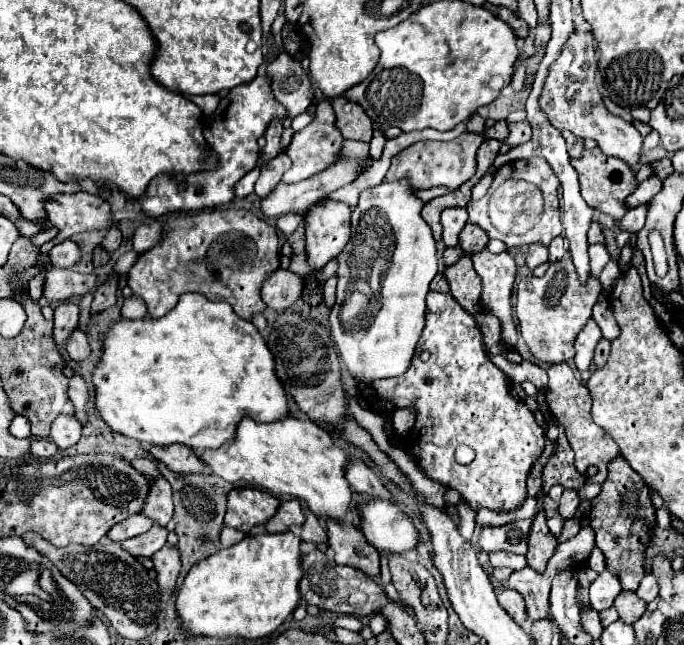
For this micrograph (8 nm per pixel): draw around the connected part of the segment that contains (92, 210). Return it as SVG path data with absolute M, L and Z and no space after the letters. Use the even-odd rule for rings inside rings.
M77 192L77 194L57 194L53 200L47 200L47 212L49 212L49 222L59 228L59 234L55 242L61 242L77 232L87 232L87 230L103 230L103 248L107 252L115 252L121 244L121 230L117 224L111 220L111 208L109 202L103 200L97 194L87 194L87 192Z

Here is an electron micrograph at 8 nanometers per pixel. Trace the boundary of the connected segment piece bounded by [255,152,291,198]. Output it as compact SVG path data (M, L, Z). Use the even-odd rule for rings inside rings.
M281 152L277 158L273 158L267 166L261 168L261 176L259 176L257 184L255 184L255 194L257 194L259 198L265 198L265 196L279 184L281 176L283 176L289 168L291 168L291 160L289 160L289 156L285 156L285 154Z

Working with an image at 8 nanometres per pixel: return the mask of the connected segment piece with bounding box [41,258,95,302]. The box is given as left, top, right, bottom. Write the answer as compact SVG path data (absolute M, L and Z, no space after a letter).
M47 258L41 260L43 270L47 270L43 296L49 302L65 302L73 296L83 296L95 286L95 274L79 274L67 268L55 268L47 262Z

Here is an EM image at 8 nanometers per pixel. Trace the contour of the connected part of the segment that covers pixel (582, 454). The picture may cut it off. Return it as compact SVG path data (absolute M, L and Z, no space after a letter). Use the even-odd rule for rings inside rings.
M553 364L547 370L549 374L549 384L547 384L547 406L551 410L551 414L559 420L559 424L565 430L565 436L569 440L569 446L575 452L575 468L579 474L585 476L585 482L589 484L603 484L607 478L607 464L611 460L615 460L617 456L621 456L615 440L601 432L601 428L593 422L591 418L591 396L589 390L583 386L583 382L579 382L573 376L573 370L569 368L569 364Z

